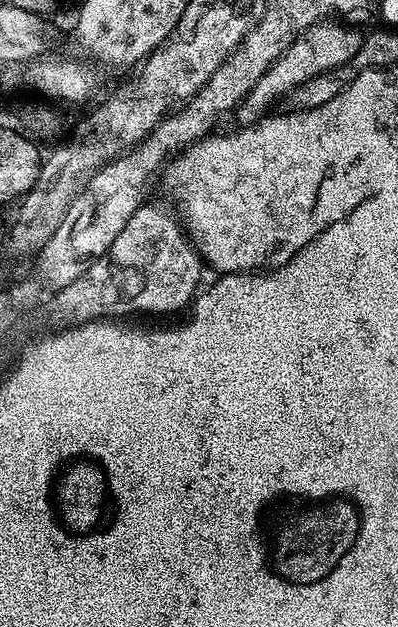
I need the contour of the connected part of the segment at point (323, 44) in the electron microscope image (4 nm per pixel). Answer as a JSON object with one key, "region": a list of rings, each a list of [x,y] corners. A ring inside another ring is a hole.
{"region":[[[323,21],[314,27],[309,27],[304,34],[292,41],[292,45],[288,45],[288,49],[284,49],[284,53],[266,70],[264,77],[260,77],[260,81],[252,85],[245,99],[238,104],[236,116],[238,115],[239,124],[258,122],[273,108],[270,107],[273,103],[275,106],[296,85],[315,79],[318,75],[326,75],[330,71],[335,71],[337,67],[353,61],[357,50],[362,45],[363,32],[353,31],[352,28],[345,27],[342,23],[334,22],[338,21]]]}

